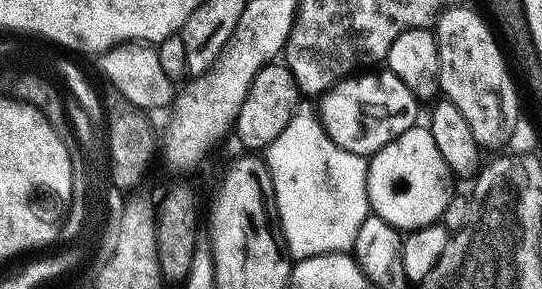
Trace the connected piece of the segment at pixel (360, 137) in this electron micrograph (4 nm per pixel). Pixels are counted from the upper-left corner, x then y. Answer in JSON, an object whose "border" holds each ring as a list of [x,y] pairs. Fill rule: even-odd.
{"border":[[[388,68],[380,72],[361,72],[337,83],[319,98],[319,117],[332,145],[348,154],[372,156],[403,132],[418,125],[419,99]]]}

